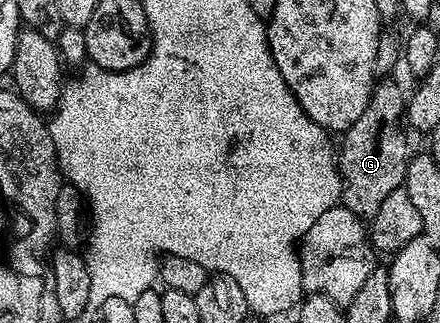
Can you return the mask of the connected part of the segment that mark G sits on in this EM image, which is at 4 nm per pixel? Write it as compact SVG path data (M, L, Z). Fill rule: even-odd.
M393 80L376 81L372 87L369 105L365 108L360 118L353 122L353 126L342 133L341 146L337 150L337 163L339 174L343 179L342 205L351 213L357 214L362 220L370 220L377 214L378 207L393 190L402 187L406 183L407 162L411 157L409 144L401 130L403 127L401 117L406 111L406 97L400 86Z

